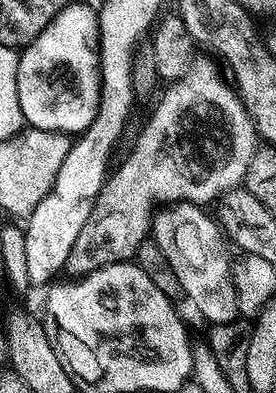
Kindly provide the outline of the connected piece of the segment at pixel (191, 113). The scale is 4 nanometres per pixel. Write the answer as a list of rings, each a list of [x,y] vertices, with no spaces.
[[[199,55],[194,58],[190,69],[183,77],[172,80],[166,87],[168,87],[168,89],[165,90],[166,88],[164,88],[162,90],[162,93],[164,92],[163,98],[156,103],[155,110],[151,113],[151,118],[144,123],[143,130],[140,131],[139,138],[136,139],[135,146],[131,149],[131,154],[120,163],[119,170],[117,170],[115,174],[112,172],[110,176],[106,178],[100,188],[100,193],[96,195],[95,202],[92,204],[91,214],[86,220],[83,228],[81,228],[81,231],[78,232],[77,239],[74,240],[73,249],[69,252],[65,269],[67,273],[72,273],[70,275],[72,278],[81,278],[87,273],[97,271],[106,265],[116,265],[119,261],[131,261],[135,256],[135,252],[141,247],[141,243],[148,240],[149,234],[151,233],[151,222],[155,220],[157,207],[166,207],[181,201],[190,201],[193,205],[207,207],[210,206],[210,201],[216,200],[215,202],[218,202],[220,200],[218,197],[221,196],[222,193],[227,193],[230,189],[237,188],[238,185],[240,188],[240,186],[244,184],[247,168],[249,167],[249,163],[253,159],[253,155],[257,148],[257,130],[242,97],[229,84],[228,78],[226,81],[226,79],[219,74],[218,67],[215,66],[209,58],[201,57],[201,55]]]

